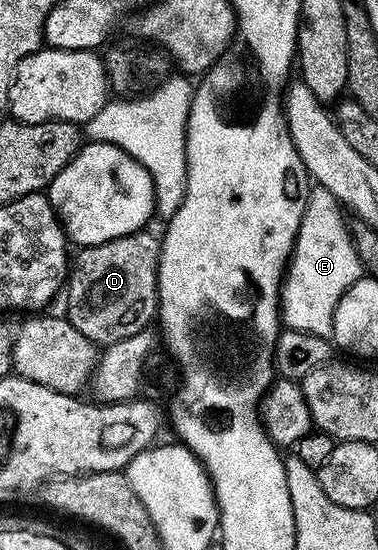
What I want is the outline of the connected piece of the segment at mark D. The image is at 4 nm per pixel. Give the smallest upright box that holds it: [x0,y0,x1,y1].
[64,231,161,347]

